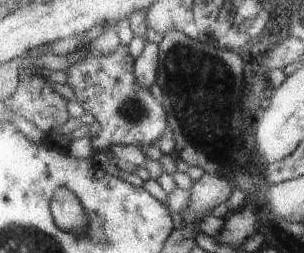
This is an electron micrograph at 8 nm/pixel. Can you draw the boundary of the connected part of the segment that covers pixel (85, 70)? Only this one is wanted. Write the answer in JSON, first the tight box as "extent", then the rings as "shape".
{"extent":[67,44,170,159],"shape":[[[120,44],[112,55],[96,57],[89,50],[85,58],[67,71],[68,83],[76,93],[77,102],[86,113],[93,113],[101,124],[101,133],[93,138],[95,158],[99,159],[101,151],[112,149],[114,145],[143,148],[159,143],[170,127],[165,105],[138,81],[135,74],[136,64],[137,60],[134,61],[130,47]]]}

